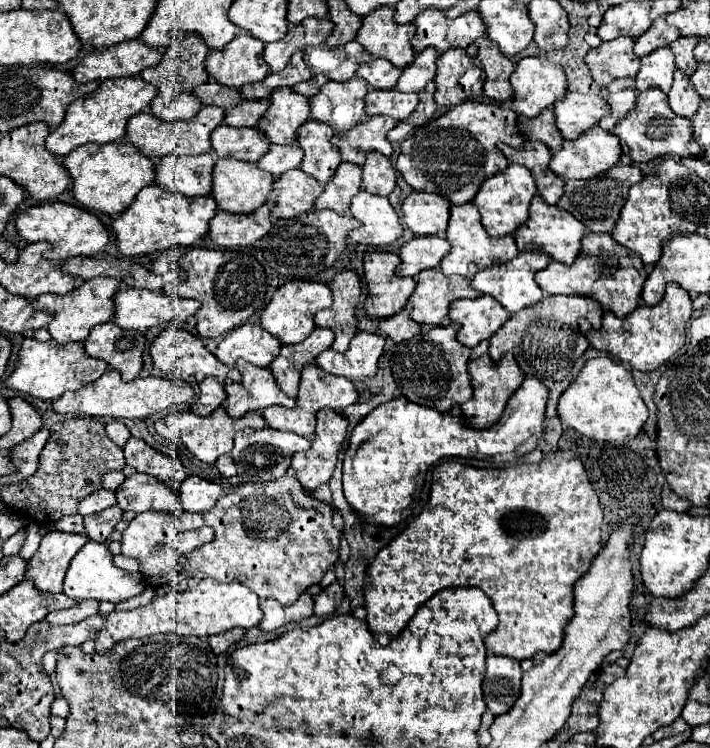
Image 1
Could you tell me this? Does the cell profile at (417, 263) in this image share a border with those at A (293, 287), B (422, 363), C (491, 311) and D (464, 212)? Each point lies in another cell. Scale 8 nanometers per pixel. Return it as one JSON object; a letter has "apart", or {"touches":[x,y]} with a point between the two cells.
{"A":"apart","B":"apart","C":"apart","D":{"touches":[448,252]}}

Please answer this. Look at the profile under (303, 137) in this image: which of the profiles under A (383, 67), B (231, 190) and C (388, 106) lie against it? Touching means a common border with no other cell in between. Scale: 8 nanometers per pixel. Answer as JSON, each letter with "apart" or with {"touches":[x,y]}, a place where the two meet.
{"A":"apart","B":"apart","C":"apart"}

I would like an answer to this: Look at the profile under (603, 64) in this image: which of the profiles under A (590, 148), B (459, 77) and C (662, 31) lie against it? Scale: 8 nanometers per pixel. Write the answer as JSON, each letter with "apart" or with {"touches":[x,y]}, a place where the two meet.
{"A":"apart","B":"apart","C":{"touches":[633,50]}}

